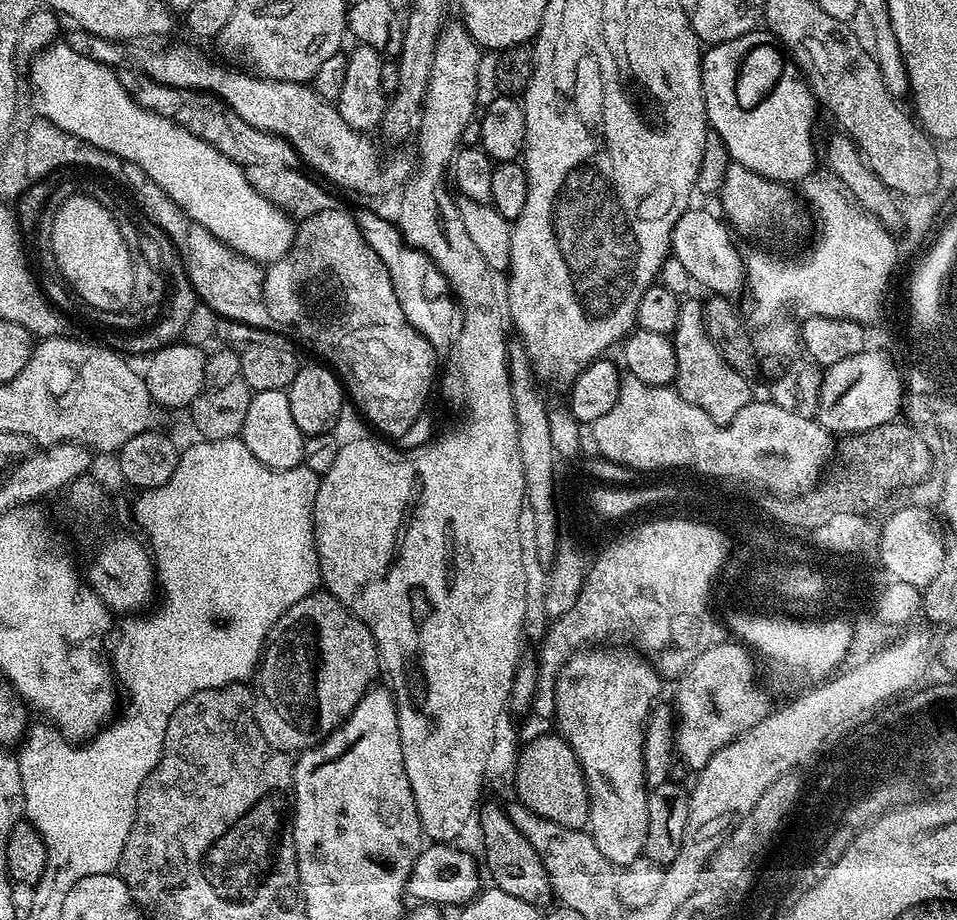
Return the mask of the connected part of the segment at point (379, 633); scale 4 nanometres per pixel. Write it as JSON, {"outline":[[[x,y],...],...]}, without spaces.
{"outline":[[[459,22],[445,23],[440,30],[440,37],[436,40],[434,50],[434,66],[430,70],[430,82],[428,83],[428,98],[426,101],[426,112],[432,115],[436,128],[427,122],[421,123],[418,128],[420,136],[420,164],[415,165],[414,171],[403,185],[400,196],[400,209],[394,215],[394,223],[404,236],[404,241],[411,248],[417,248],[419,252],[427,254],[432,261],[444,269],[444,276],[452,288],[452,295],[455,296],[457,304],[464,317],[462,318],[462,334],[458,337],[456,350],[447,361],[448,373],[444,376],[444,388],[454,403],[460,404],[460,416],[464,421],[453,426],[449,432],[437,435],[428,441],[427,444],[418,445],[417,448],[403,449],[399,446],[391,448],[383,439],[371,440],[364,436],[361,440],[352,440],[341,443],[338,450],[338,458],[334,458],[334,466],[326,470],[326,474],[320,477],[320,489],[314,502],[312,511],[312,525],[314,526],[314,538],[316,539],[316,553],[320,563],[320,578],[323,587],[342,606],[353,612],[368,629],[372,631],[372,637],[376,648],[380,652],[380,662],[383,675],[388,675],[387,683],[393,700],[396,702],[396,721],[398,722],[398,734],[402,742],[402,762],[406,770],[406,778],[410,782],[410,790],[414,794],[414,806],[418,810],[420,819],[420,831],[429,841],[432,842],[456,842],[464,832],[468,819],[473,819],[477,811],[476,799],[480,796],[480,787],[486,784],[484,776],[486,758],[489,757],[490,746],[494,741],[495,722],[498,716],[506,712],[508,695],[511,692],[511,683],[514,682],[517,665],[522,660],[520,647],[524,644],[524,619],[528,616],[528,586],[524,577],[520,576],[520,511],[526,508],[524,497],[524,480],[522,454],[519,453],[519,430],[515,420],[514,402],[511,396],[511,379],[508,376],[508,346],[509,337],[504,337],[504,324],[506,328],[506,316],[502,311],[502,300],[496,297],[496,284],[494,273],[488,267],[486,258],[474,247],[474,241],[470,234],[466,234],[466,226],[462,226],[462,218],[456,209],[456,200],[453,197],[444,196],[439,200],[436,197],[436,187],[440,184],[440,175],[446,172],[446,156],[440,153],[440,148],[447,154],[457,151],[462,130],[468,124],[473,123],[476,112],[476,91],[480,88],[480,45],[470,38],[470,34]]]}

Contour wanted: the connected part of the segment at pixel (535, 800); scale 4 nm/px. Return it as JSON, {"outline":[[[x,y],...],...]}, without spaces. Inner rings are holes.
{"outline":[[[559,734],[539,736],[538,738],[527,741],[527,743],[519,749],[519,756],[516,759],[514,773],[514,783],[515,782],[515,799],[519,801],[519,803],[527,806],[534,814],[538,814],[550,822],[554,822],[554,818],[556,818],[557,824],[562,816],[566,816],[566,814],[570,814],[570,812],[572,812],[572,814],[588,812],[588,784],[584,781],[584,771],[571,746],[569,746],[569,744],[565,742],[564,737]]]}

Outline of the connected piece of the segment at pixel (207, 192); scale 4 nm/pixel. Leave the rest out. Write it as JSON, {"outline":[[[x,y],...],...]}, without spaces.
{"outline":[[[60,43],[49,44],[30,60],[32,69],[28,72],[28,84],[32,87],[32,104],[36,107],[34,112],[37,117],[48,120],[58,130],[75,139],[81,139],[98,150],[108,151],[124,164],[141,168],[191,218],[193,224],[214,234],[214,238],[218,238],[238,255],[267,266],[275,260],[281,260],[292,249],[297,230],[293,217],[284,208],[258,193],[247,181],[243,167],[226,158],[226,154],[214,150],[210,142],[190,134],[190,130],[177,124],[173,117],[154,113],[140,105],[123,88],[115,67],[111,68],[68,44]]]}

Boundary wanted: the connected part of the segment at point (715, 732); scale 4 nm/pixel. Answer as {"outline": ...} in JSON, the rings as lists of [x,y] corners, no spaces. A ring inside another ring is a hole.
{"outline":[[[721,642],[710,646],[710,650],[702,650],[698,658],[688,667],[687,672],[679,677],[676,688],[676,702],[674,701],[674,735],[675,751],[684,759],[684,764],[693,770],[699,770],[710,762],[716,751],[734,739],[738,739],[743,732],[758,725],[774,708],[768,701],[766,693],[760,689],[756,681],[756,664],[753,653],[740,642]]]}

